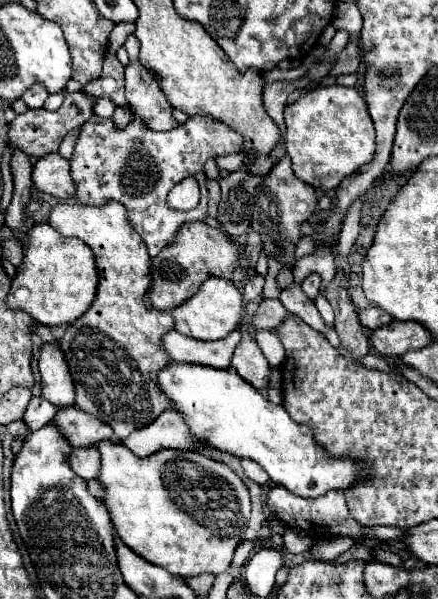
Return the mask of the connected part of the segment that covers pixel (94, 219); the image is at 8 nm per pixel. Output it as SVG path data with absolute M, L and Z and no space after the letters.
M59 203L51 211L49 225L63 237L85 241L95 255L99 269L97 297L89 311L65 329L59 345L77 389L75 403L111 425L117 439L123 441L173 407L157 391L157 375L161 367L171 363L169 353L161 347L161 335L173 329L173 317L171 313L145 307L145 293L151 285L151 259L143 239L129 225L121 203L107 203L103 207Z

